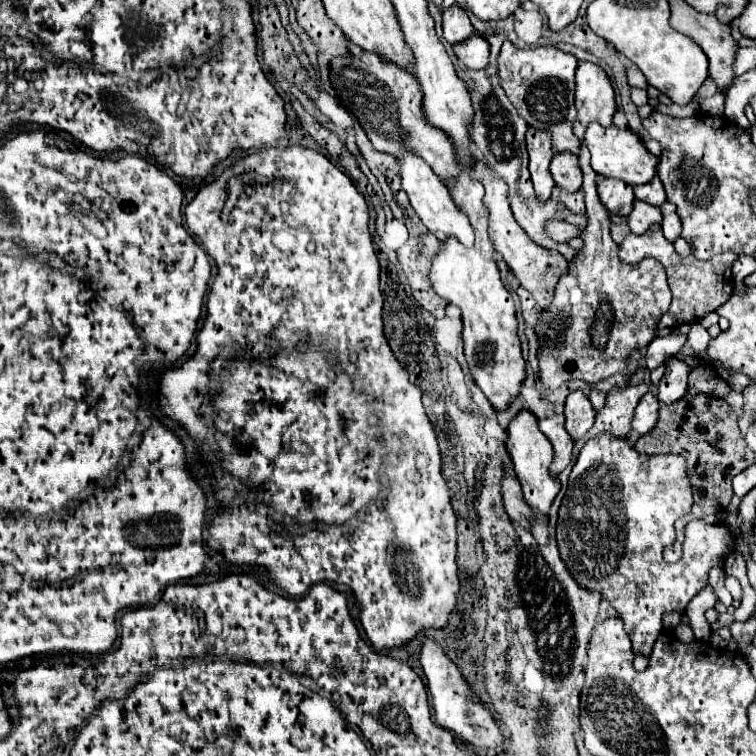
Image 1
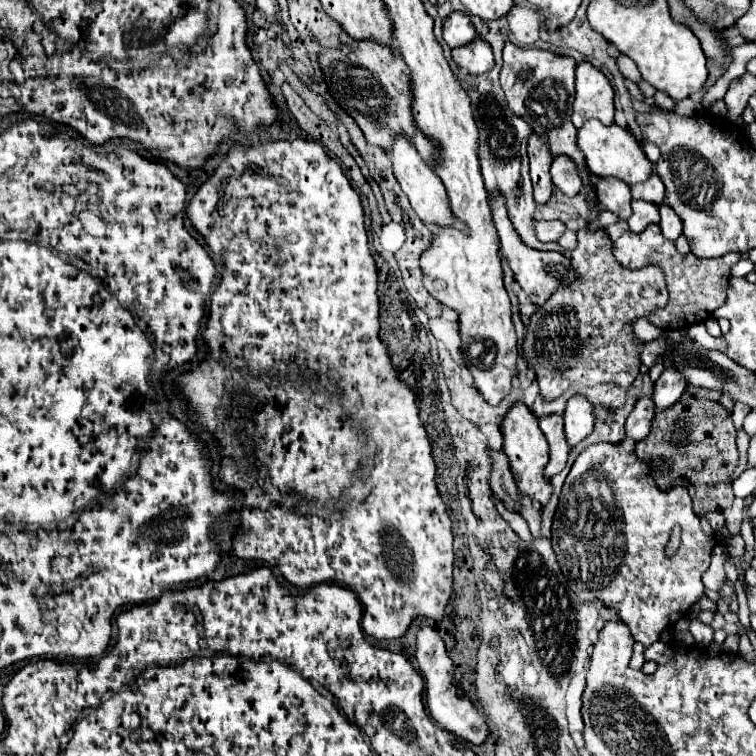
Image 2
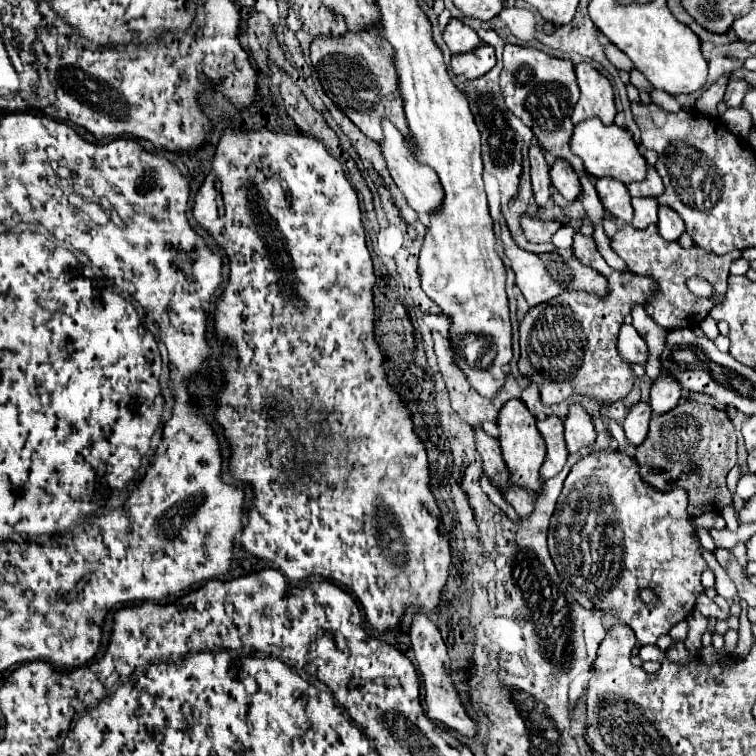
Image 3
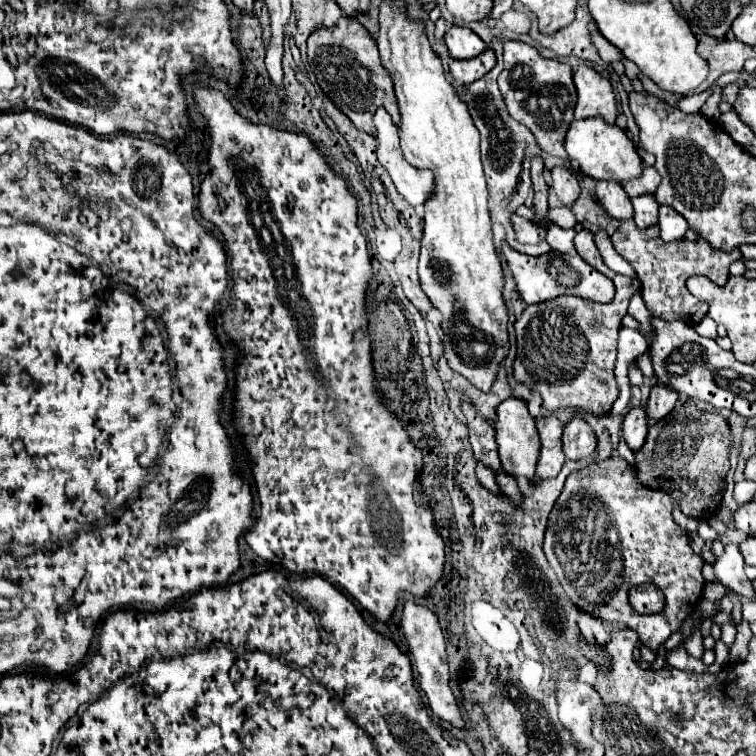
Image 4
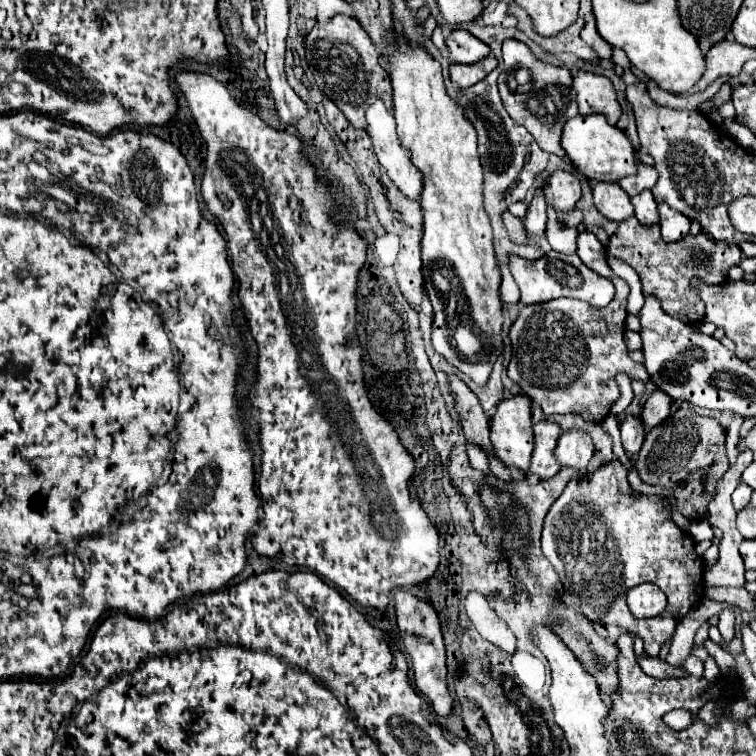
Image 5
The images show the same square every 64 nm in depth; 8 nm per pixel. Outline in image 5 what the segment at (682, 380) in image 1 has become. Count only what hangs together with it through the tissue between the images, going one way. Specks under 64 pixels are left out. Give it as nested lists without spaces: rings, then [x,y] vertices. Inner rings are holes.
[[[656,390],[644,404],[642,408],[642,420],[646,424],[646,430],[658,426],[660,422],[664,422],[670,414],[670,406],[672,406],[672,398],[668,394],[664,394],[662,390]]]

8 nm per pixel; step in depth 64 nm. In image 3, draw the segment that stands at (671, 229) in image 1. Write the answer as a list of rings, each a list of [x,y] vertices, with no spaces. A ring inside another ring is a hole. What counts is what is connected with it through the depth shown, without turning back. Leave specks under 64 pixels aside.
[[[660,206],[660,220],[658,220],[658,230],[662,234],[662,238],[666,240],[678,240],[680,234],[684,232],[684,222],[678,214],[674,214],[674,210],[670,210],[668,206]]]

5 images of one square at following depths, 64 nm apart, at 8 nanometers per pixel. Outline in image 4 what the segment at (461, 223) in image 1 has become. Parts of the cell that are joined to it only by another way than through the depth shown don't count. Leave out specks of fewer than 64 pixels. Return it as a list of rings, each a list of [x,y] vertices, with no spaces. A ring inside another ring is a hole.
[[[378,110],[374,114],[374,126],[378,130],[376,146],[380,164],[388,170],[394,186],[406,202],[412,206],[422,206],[434,192],[434,176],[426,176],[426,170],[414,168],[406,162],[400,148],[398,128],[386,110]]]

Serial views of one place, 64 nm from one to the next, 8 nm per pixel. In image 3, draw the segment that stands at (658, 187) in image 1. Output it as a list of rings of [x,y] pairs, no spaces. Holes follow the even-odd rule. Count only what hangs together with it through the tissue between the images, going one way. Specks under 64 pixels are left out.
[[[648,168],[648,176],[642,182],[632,182],[628,190],[630,190],[630,196],[658,198],[664,192],[664,184],[662,184],[662,178],[658,178],[658,172],[654,168]]]

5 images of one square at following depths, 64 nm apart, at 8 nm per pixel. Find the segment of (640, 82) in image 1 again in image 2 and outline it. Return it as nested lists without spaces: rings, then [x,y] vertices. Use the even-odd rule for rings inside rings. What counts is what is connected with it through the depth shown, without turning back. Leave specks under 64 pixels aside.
[[[618,56],[616,60],[618,60],[618,66],[620,66],[620,72],[622,72],[628,80],[632,80],[634,84],[638,84],[638,82],[642,80],[642,76],[640,76],[636,64],[634,64],[628,56]]]

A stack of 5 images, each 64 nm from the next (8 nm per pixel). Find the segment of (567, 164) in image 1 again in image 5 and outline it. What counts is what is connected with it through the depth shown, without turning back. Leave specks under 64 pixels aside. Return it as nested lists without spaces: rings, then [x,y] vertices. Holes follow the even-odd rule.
[[[556,170],[552,176],[552,204],[560,212],[574,210],[576,202],[580,200],[580,180],[564,170]]]

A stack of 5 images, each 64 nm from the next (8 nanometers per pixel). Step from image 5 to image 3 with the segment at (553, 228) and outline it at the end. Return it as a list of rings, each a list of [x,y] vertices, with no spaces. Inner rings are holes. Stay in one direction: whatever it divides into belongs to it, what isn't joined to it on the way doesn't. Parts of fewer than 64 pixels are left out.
[[[562,226],[554,238],[552,238],[552,244],[558,248],[558,250],[568,250],[572,248],[572,242],[574,242],[574,228],[570,226]]]

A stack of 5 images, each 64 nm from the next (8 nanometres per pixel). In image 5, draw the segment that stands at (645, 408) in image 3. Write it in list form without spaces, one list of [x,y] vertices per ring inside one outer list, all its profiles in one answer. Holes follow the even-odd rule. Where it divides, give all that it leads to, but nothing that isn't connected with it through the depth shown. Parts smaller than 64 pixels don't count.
[[[626,416],[622,426],[620,426],[620,434],[622,434],[622,442],[624,442],[624,450],[628,454],[636,454],[642,448],[646,430],[644,430],[644,422],[640,416]]]

